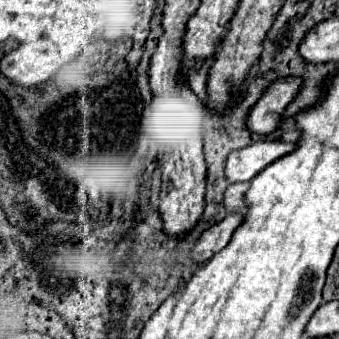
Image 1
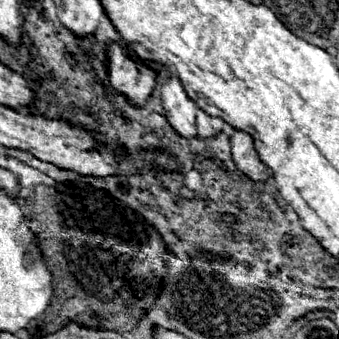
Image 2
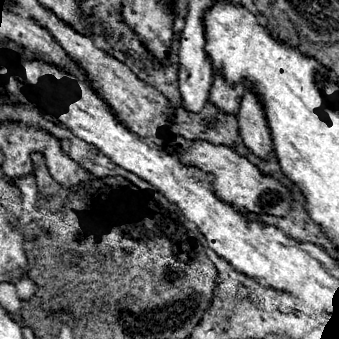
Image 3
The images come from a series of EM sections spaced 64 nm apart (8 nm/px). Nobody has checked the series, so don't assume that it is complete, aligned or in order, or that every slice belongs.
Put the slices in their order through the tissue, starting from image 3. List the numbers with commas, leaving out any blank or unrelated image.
3, 1, 2

